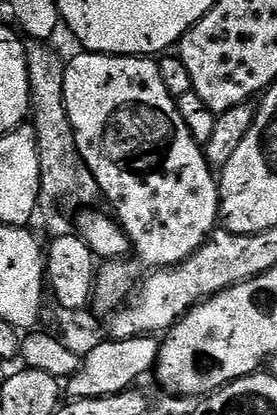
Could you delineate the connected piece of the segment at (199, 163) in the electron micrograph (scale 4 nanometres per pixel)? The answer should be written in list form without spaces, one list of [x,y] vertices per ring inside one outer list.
[[[80,51],[73,61],[69,60],[64,66],[64,94],[66,95],[66,111],[70,123],[74,127],[74,139],[78,143],[78,151],[90,167],[94,179],[98,183],[101,194],[112,204],[111,212],[115,220],[122,226],[124,233],[128,236],[131,248],[134,253],[140,256],[144,265],[149,265],[149,270],[166,269],[174,265],[180,265],[190,255],[194,255],[201,249],[212,236],[220,221],[220,187],[217,174],[208,163],[202,146],[196,142],[194,135],[182,123],[182,115],[176,106],[176,98],[166,91],[166,83],[162,83],[160,66],[152,57],[115,57],[109,53],[90,53]]]

